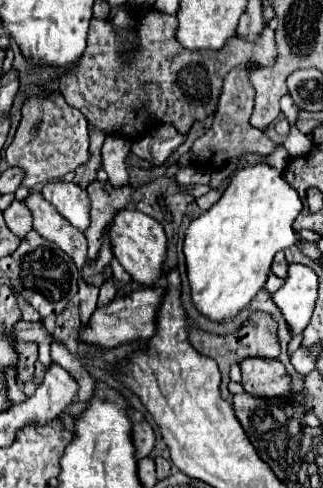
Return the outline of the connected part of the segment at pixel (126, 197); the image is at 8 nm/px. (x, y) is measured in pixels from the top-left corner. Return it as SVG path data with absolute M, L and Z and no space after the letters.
M94 180L88 184L86 192L92 200L92 210L90 210L90 228L84 234L88 238L88 260L94 260L102 244L102 232L106 224L112 220L114 212L130 204L132 190L130 186L114 188L108 180L106 182Z

